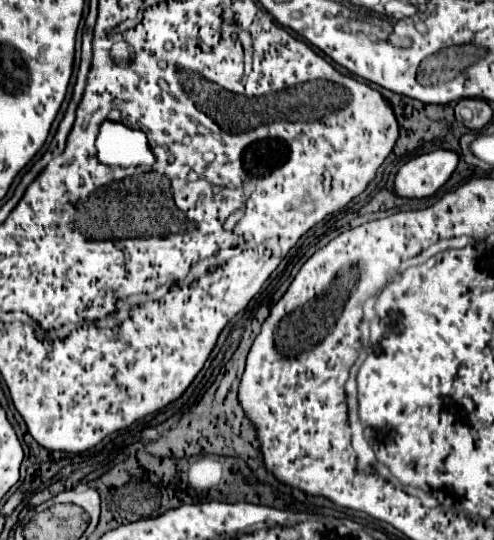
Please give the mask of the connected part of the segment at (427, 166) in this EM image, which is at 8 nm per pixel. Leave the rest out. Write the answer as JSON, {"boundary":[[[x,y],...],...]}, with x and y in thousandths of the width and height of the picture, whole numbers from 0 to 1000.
{"boundary":[[[874,278],[822,300],[798,330],[798,359],[810,367],[874,363],[927,307],[927,285],[911,278]]]}

